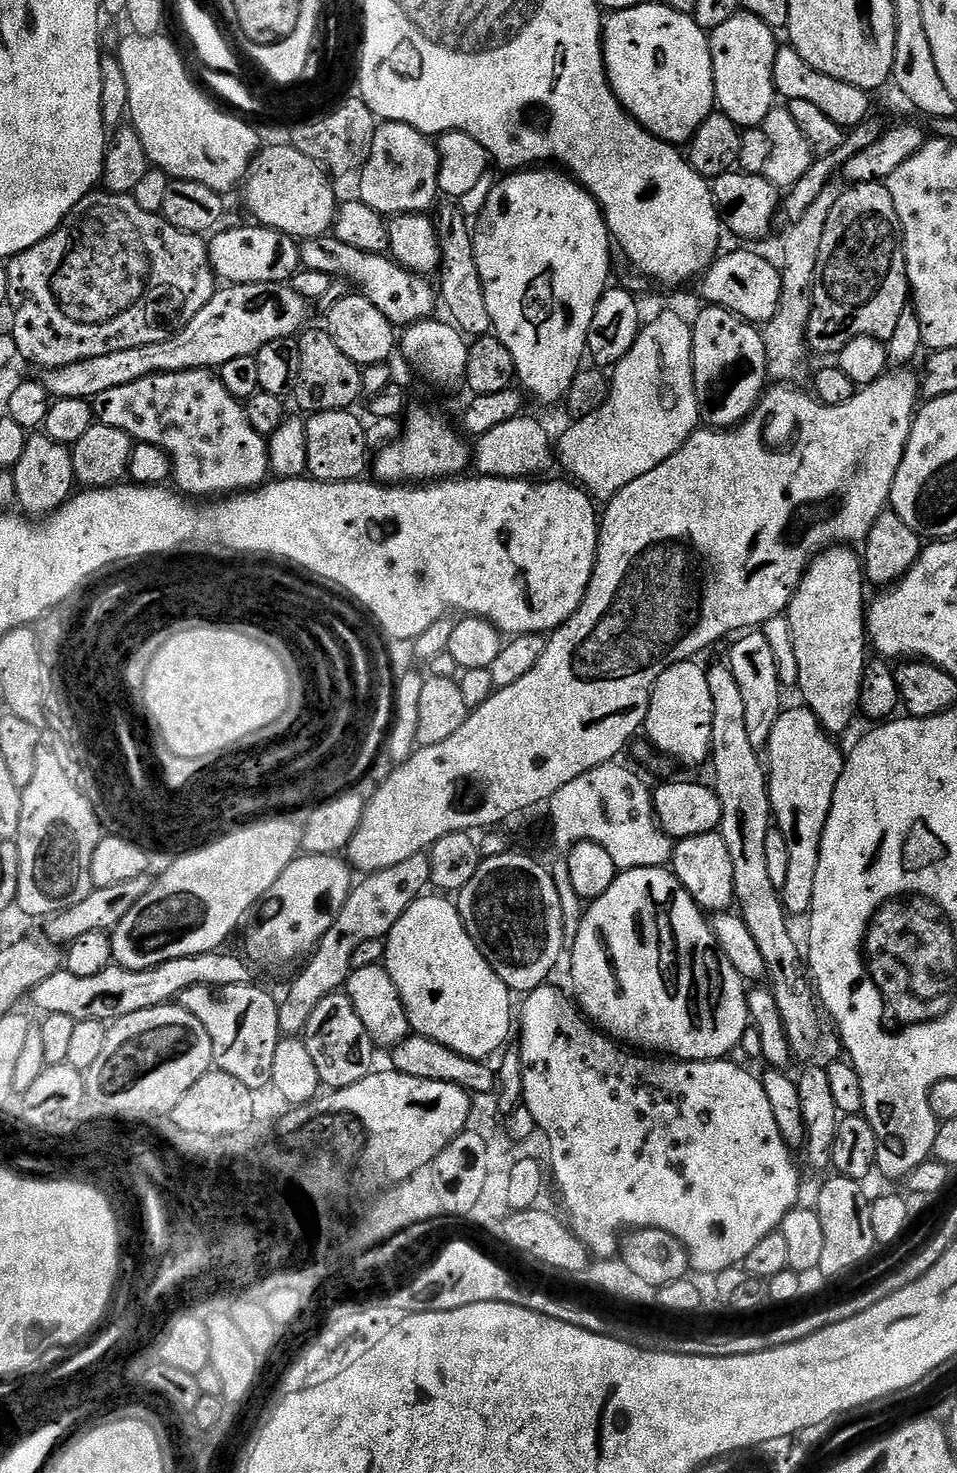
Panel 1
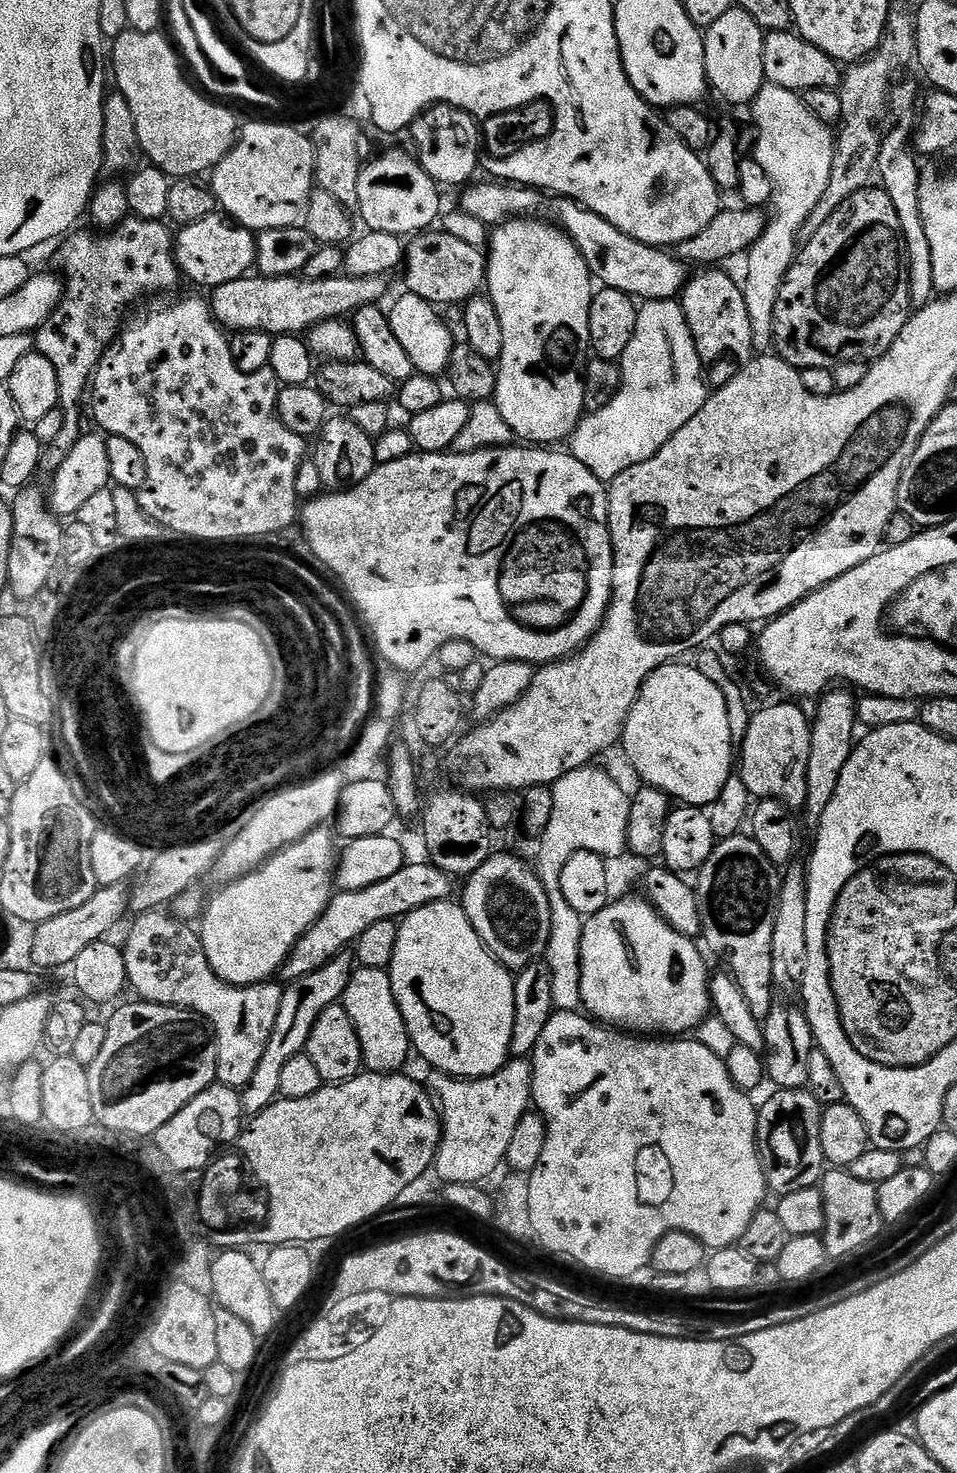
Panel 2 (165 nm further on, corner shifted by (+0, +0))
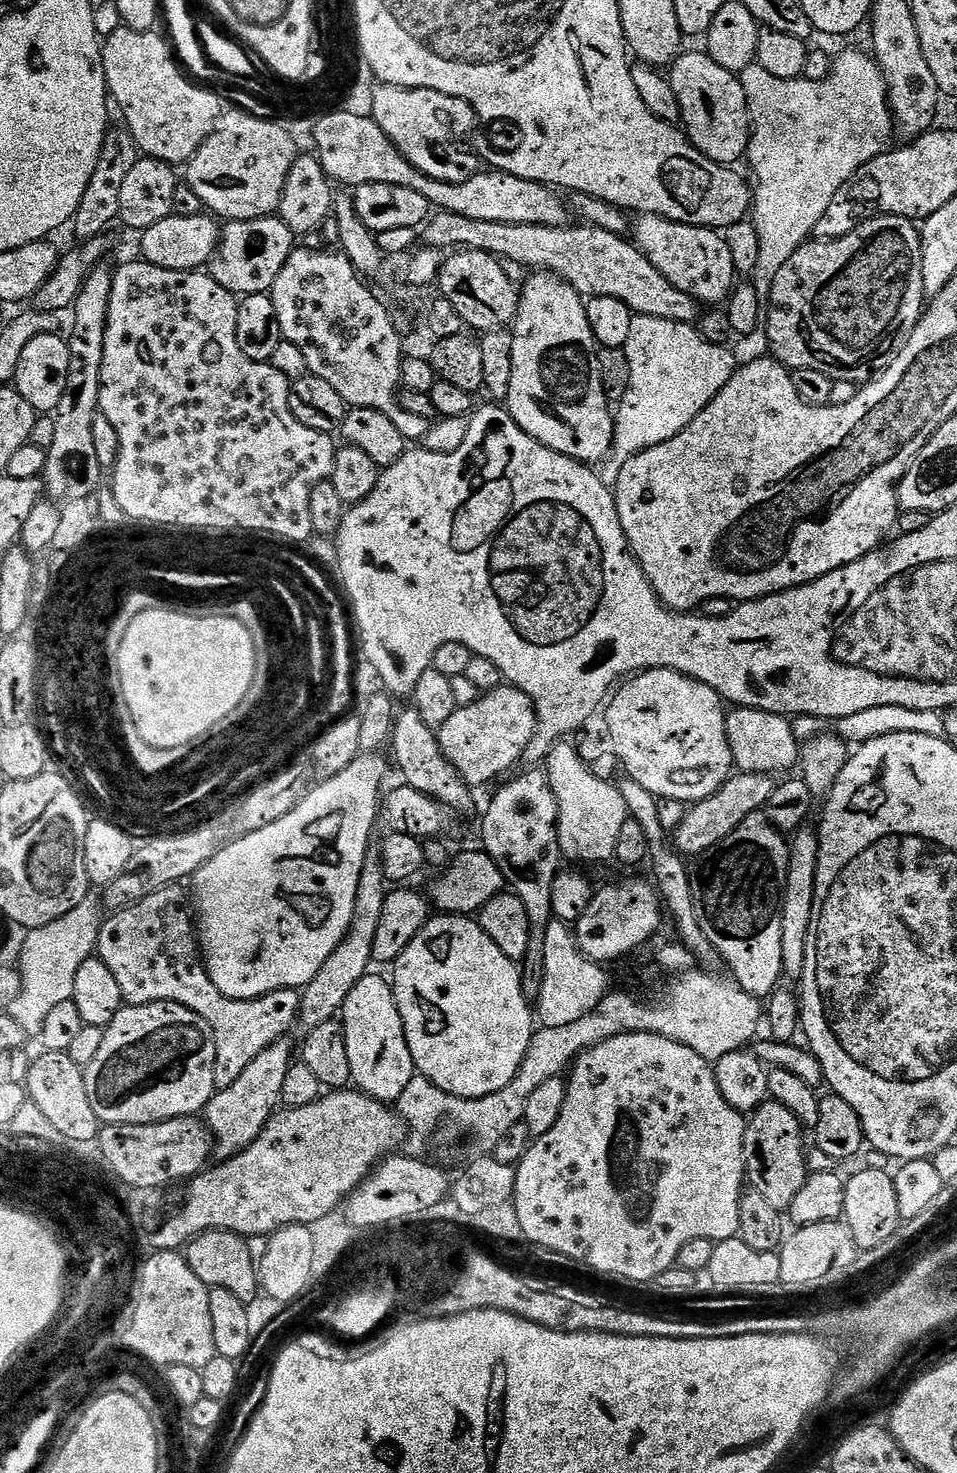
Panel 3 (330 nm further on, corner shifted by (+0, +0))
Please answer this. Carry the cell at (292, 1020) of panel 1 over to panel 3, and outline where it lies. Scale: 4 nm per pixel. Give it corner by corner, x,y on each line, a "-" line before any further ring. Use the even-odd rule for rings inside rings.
287,1039
274,1042
242,1074
234,1086
222,1088
213,1096
206,1109
206,1123
210,1133
211,1143
214,1145
214,1156
217,1161
223,1162
236,1156
262,1134
262,1130
268,1125
280,1104
282,1086
286,1079
286,1070
294,1063
292,1048
-
217,1156
217,1157
216,1157

